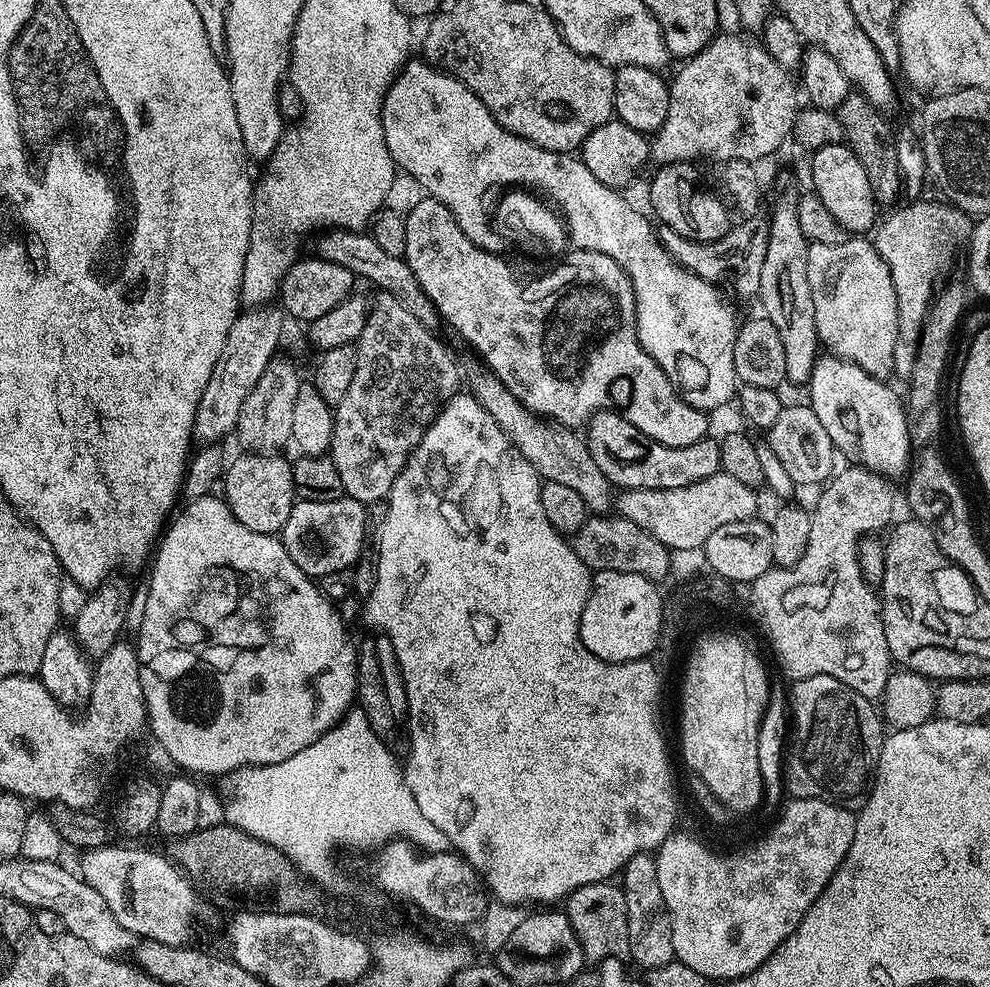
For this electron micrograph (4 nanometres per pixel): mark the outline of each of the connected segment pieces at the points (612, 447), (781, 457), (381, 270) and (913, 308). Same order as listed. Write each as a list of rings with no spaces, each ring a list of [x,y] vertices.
[[[615,410],[597,412],[586,425],[586,443],[598,470],[619,489],[645,488],[646,490],[674,490],[702,482],[721,471],[720,445],[712,438],[694,442],[690,446],[675,448],[654,442],[642,430],[634,427],[626,417]]]
[[[807,403],[781,407],[778,418],[774,418],[774,426],[766,430],[766,443],[774,454],[778,454],[778,462],[786,466],[786,471],[797,486],[823,485],[837,467],[838,453],[830,442],[830,434],[826,434],[822,422],[818,422],[818,414],[814,414]]]
[[[334,228],[321,236],[324,237],[320,240],[319,259],[334,262],[338,266],[350,270],[353,277],[360,279],[361,276],[362,279],[377,284],[380,292],[388,292],[399,304],[406,306],[406,310],[410,310],[410,314],[414,314],[414,318],[425,322],[431,321],[434,309],[430,298],[422,290],[422,286],[418,286],[418,278],[414,278],[414,270],[410,270],[410,266],[405,262],[403,256],[386,254],[386,250],[382,250],[382,246],[378,246],[378,242],[374,242],[372,235],[364,230]]]
[[[918,198],[908,202],[912,204],[906,205],[905,208],[897,207],[892,210],[897,212],[890,213],[885,220],[883,217],[874,228],[876,253],[884,259],[890,270],[898,298],[900,341],[894,346],[892,371],[897,377],[900,375],[904,378],[911,377],[914,370],[924,320],[932,306],[934,289],[937,287],[936,279],[939,278],[940,272],[946,271],[952,264],[952,255],[956,252],[956,235],[964,224],[963,218],[965,219],[955,207],[947,203],[935,204],[932,200],[924,199]]]

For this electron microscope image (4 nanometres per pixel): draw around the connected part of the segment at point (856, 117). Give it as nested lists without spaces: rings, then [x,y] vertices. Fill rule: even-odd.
[[[855,90],[849,91],[848,97],[835,109],[835,114],[840,119],[840,125],[844,128],[844,140],[852,153],[866,166],[866,178],[870,178],[872,193],[877,205],[895,205],[896,195],[901,195],[902,181],[898,170],[898,154],[894,139],[894,128],[884,121],[885,113],[875,108],[865,96]]]

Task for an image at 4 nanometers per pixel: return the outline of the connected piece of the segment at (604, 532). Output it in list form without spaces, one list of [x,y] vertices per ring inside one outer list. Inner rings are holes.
[[[592,514],[580,531],[571,537],[572,549],[582,558],[584,565],[596,572],[613,568],[626,574],[642,574],[647,580],[661,582],[672,572],[670,551],[658,538],[654,538],[642,526],[630,522],[619,514]]]

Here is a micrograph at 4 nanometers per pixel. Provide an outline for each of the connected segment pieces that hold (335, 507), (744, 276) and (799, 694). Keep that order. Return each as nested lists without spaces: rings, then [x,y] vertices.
[[[346,495],[339,496],[337,500],[297,499],[290,510],[290,518],[286,518],[286,526],[282,533],[290,558],[294,558],[296,565],[307,576],[313,578],[321,578],[332,575],[336,571],[342,571],[342,566],[346,566],[346,562],[355,565],[359,561],[360,551],[364,548],[364,535],[368,532],[368,516],[364,512],[367,512],[365,505]]]
[[[757,214],[739,222],[741,224],[733,223],[725,236],[711,242],[688,240],[666,227],[659,229],[658,236],[669,256],[689,272],[709,282],[717,282],[725,276],[736,287],[738,295],[755,297],[760,290],[762,262],[766,259],[768,221],[763,215]]]
[[[815,676],[797,680],[790,688],[790,743],[786,748],[786,788],[796,798],[818,798],[859,810],[868,799],[876,763],[886,735],[881,713],[873,701],[850,690],[838,678]]]

